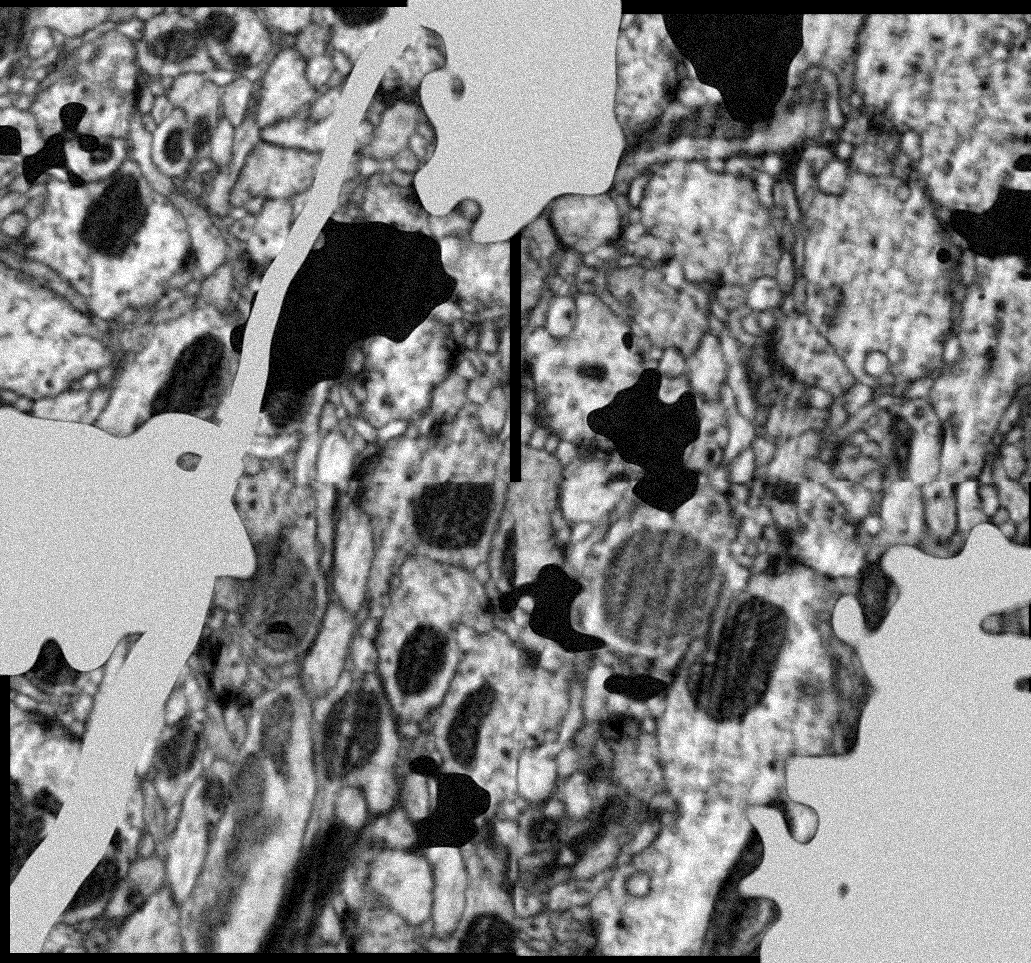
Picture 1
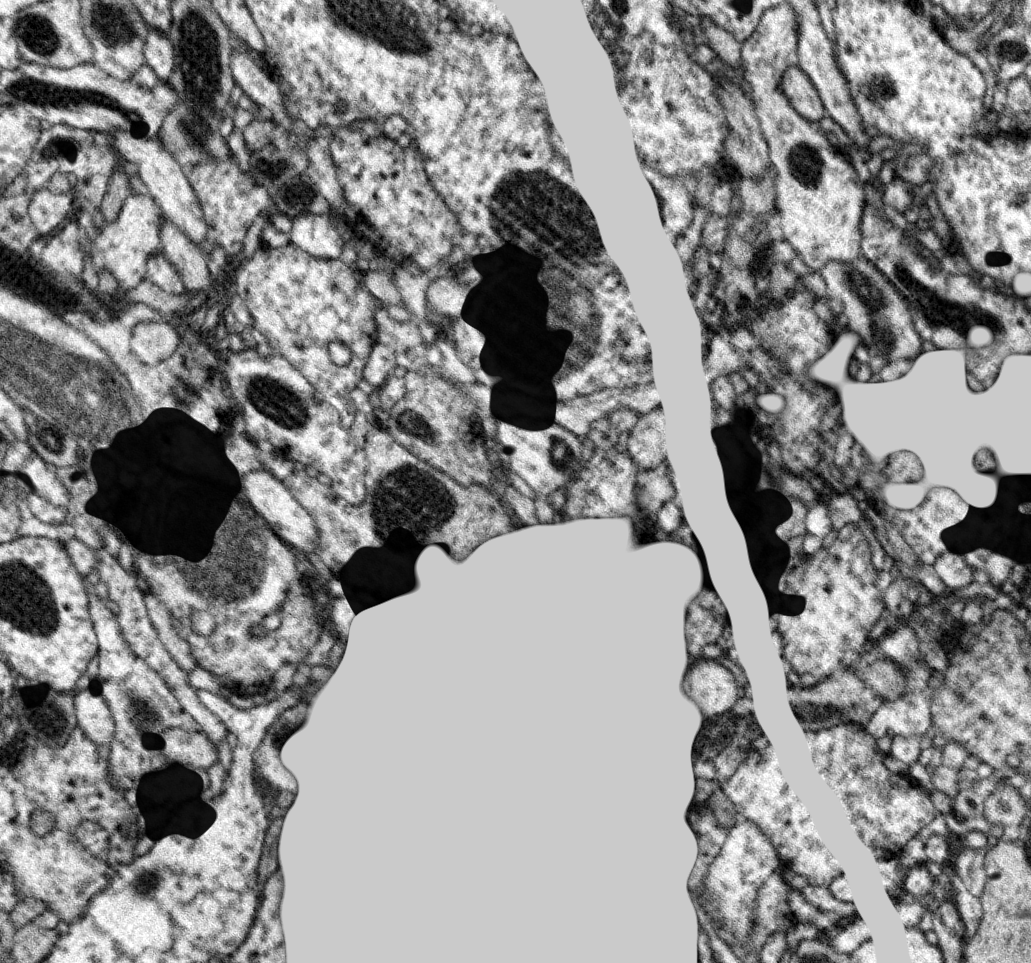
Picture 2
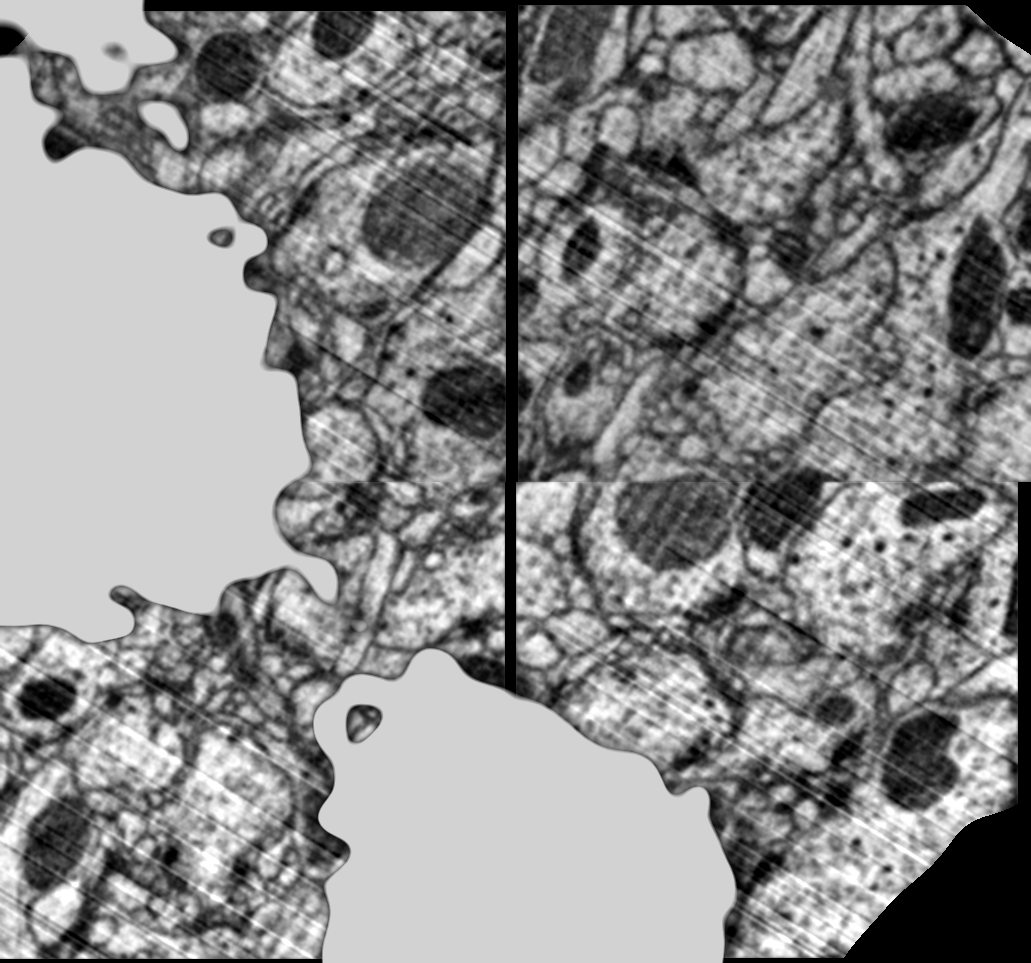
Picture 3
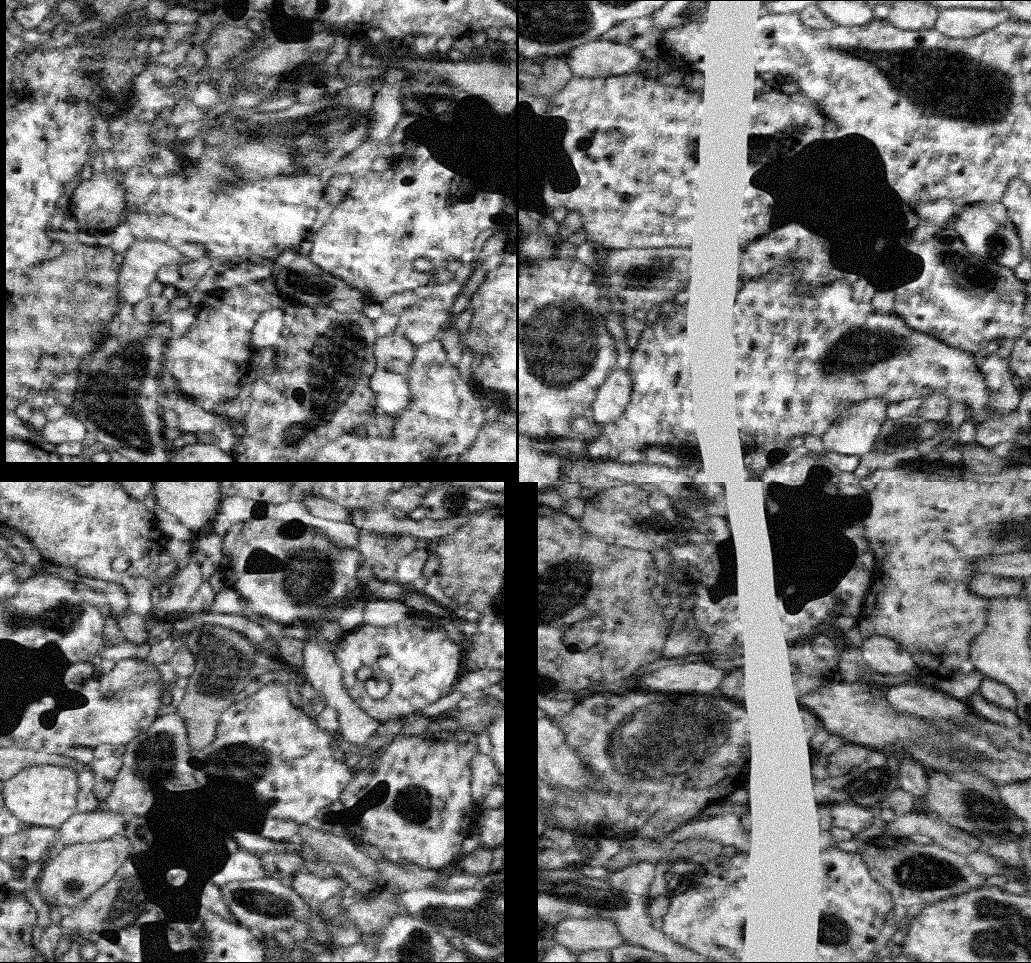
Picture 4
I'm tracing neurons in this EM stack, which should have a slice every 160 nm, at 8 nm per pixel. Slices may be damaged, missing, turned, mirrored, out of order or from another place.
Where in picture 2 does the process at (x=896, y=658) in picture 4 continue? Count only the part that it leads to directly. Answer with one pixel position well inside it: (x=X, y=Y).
(x=153, y=343)

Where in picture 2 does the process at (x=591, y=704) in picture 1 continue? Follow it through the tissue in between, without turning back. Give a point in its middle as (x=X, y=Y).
(x=446, y=297)

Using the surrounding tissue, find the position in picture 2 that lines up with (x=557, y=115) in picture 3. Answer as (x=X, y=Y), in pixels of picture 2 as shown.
(x=128, y=411)

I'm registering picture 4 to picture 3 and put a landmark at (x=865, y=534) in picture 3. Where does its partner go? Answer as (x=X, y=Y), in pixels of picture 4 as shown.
(x=675, y=182)

